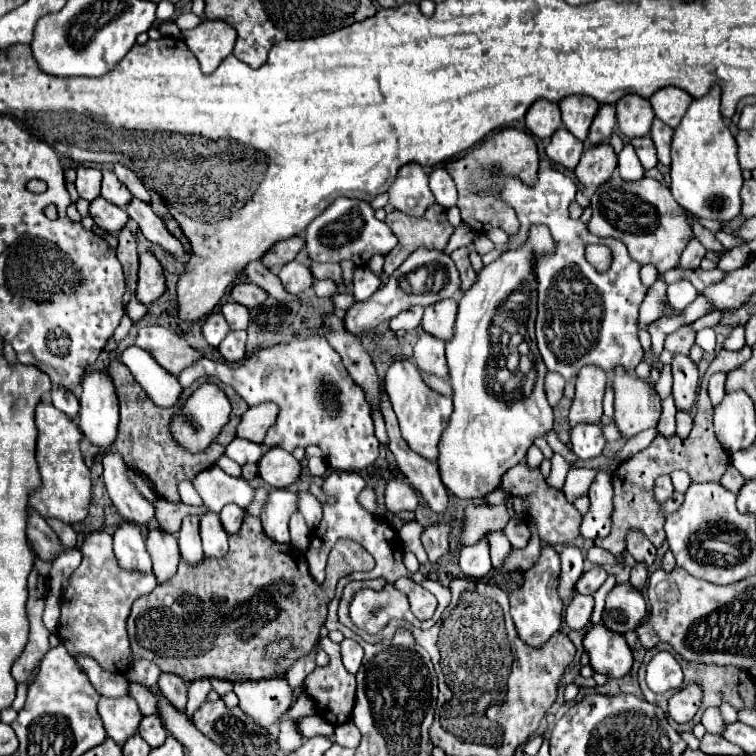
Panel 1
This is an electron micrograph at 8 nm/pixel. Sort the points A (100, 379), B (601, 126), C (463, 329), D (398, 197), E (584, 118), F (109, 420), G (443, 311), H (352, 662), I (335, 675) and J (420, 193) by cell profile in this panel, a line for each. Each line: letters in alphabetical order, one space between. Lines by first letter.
A F
B
C
D J
E
G
H
I

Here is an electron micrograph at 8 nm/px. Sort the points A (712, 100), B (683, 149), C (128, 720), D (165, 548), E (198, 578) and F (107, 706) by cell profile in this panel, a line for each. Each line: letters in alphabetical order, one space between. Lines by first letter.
A B
C F
D
E

